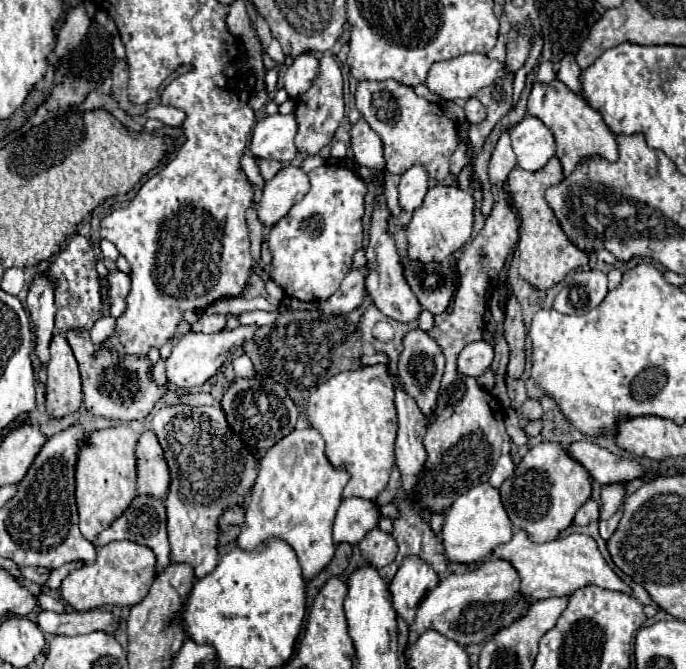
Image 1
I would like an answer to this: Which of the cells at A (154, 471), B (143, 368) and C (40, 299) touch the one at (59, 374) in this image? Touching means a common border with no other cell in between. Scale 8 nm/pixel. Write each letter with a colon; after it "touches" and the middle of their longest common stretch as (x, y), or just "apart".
A: apart
B: touches (72, 351)
C: touches (48, 348)

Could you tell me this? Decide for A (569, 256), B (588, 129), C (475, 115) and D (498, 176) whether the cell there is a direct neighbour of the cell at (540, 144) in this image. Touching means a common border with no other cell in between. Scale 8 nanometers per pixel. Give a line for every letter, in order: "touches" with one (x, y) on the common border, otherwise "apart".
A: touches (537, 169)
B: touches (546, 127)
C: apart
D: touches (512, 147)

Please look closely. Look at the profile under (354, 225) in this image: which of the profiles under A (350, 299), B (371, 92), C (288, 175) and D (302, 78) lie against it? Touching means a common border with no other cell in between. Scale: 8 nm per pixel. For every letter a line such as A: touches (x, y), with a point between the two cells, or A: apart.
A: touches (336, 290)
B: apart
C: touches (294, 204)
D: apart

